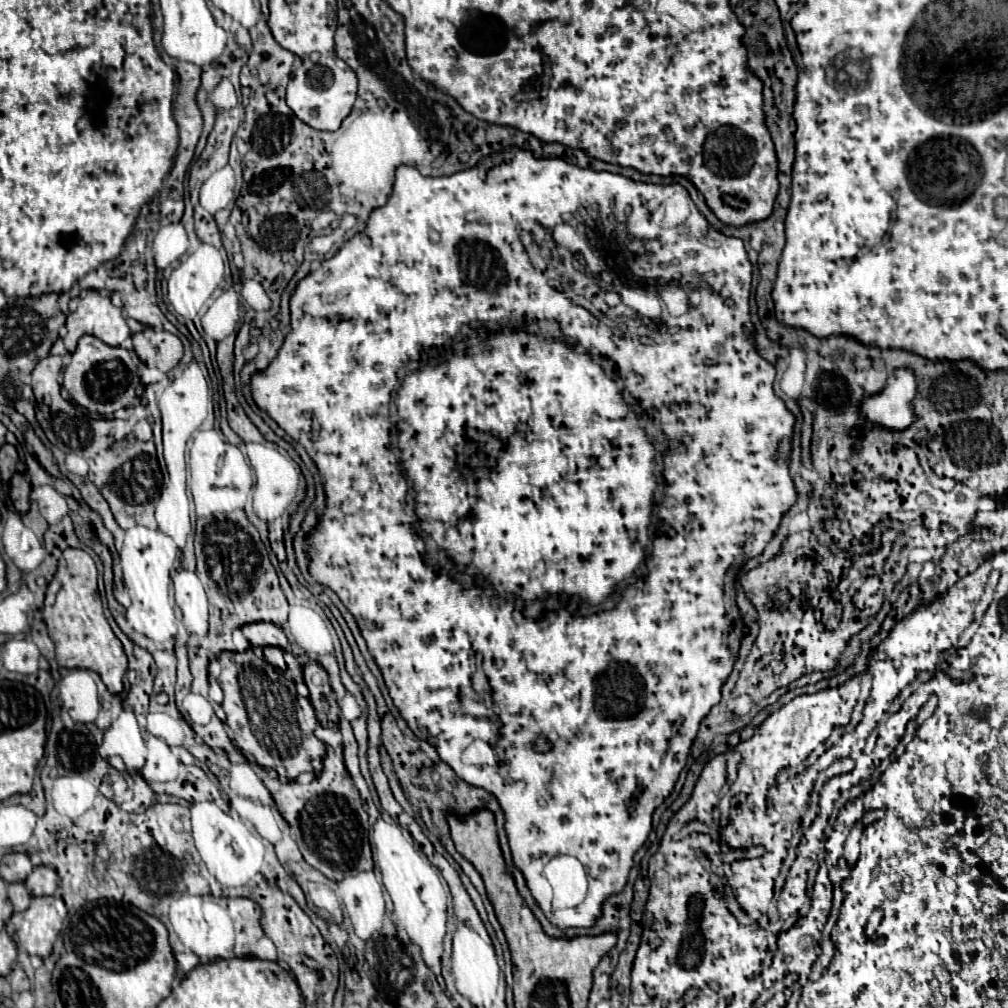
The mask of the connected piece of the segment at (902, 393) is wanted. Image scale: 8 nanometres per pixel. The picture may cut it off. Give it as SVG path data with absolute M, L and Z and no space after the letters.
M903 367L889 375L885 391L875 399L861 405L861 417L889 429L905 429L913 423L911 399L917 393L915 375L911 369Z

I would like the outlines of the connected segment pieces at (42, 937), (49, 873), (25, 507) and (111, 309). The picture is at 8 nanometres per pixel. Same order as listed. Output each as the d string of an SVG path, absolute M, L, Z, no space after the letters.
M33 897L31 905L25 911L15 911L11 915L19 945L29 955L47 957L53 949L55 937L61 932L67 913L62 897Z
M45 865L33 867L31 875L25 879L25 887L29 887L31 895L53 895L57 885L59 885L57 871Z
M15 473L11 477L11 491L9 497L15 505L15 509L19 513L27 513L29 511L29 493L31 493L31 483L25 479L25 475Z
M89 291L83 299L79 299L77 311L67 315L67 335L63 341L69 353L75 351L81 335L95 335L103 343L117 347L131 335L131 331L123 311L111 303L109 295Z

